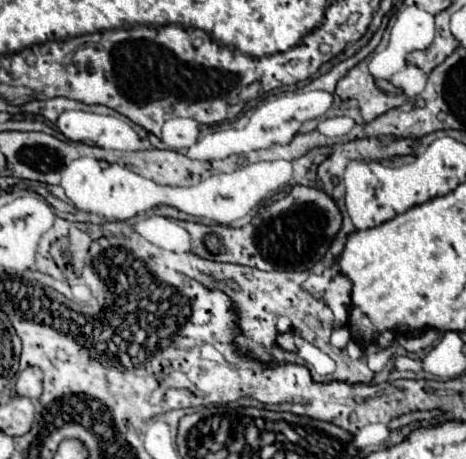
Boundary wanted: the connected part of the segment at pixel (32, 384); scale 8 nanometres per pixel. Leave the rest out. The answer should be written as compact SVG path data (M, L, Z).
M26 367L16 381L16 393L36 401L42 395L42 371L38 367Z

